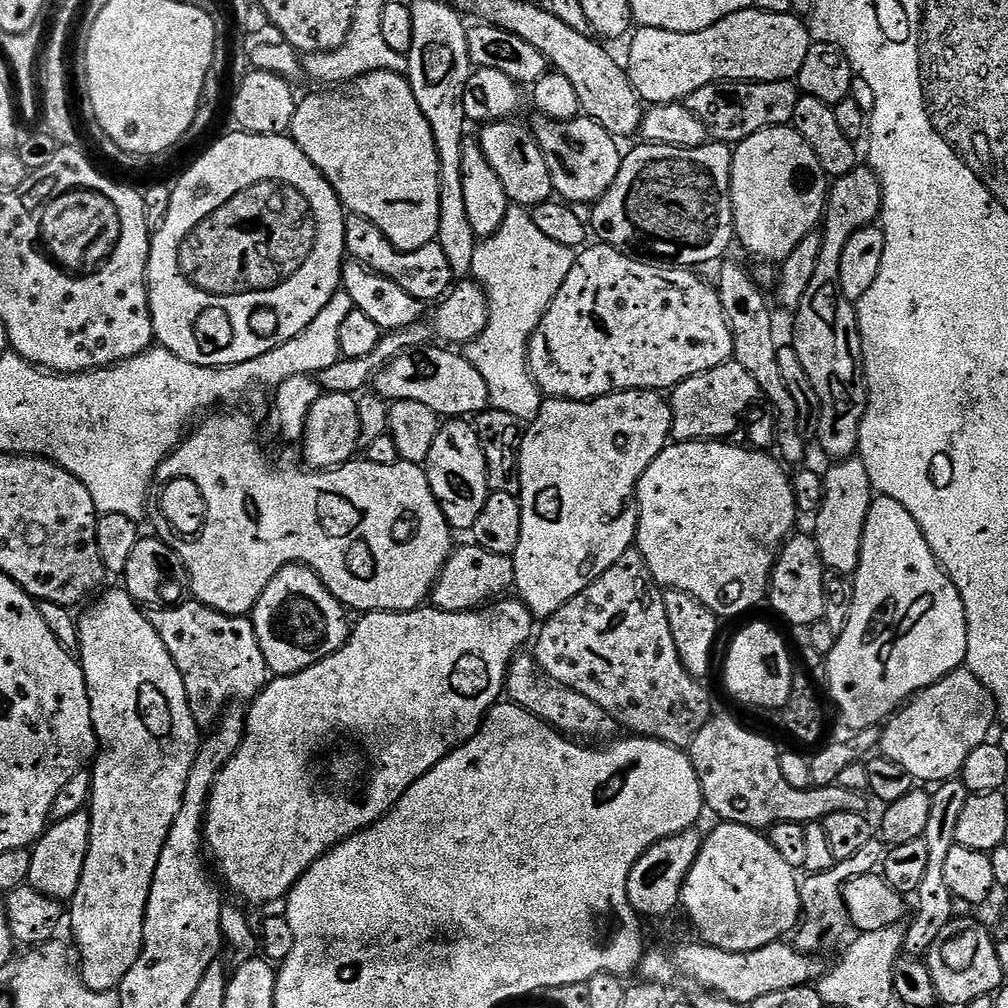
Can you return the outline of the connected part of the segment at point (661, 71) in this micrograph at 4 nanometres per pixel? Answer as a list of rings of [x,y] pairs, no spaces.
[[[755,6],[730,14],[726,18],[722,18],[718,22],[714,22],[714,26],[710,26],[701,32],[671,32],[670,30],[658,30],[657,28],[640,28],[637,36],[631,37],[632,45],[628,48],[628,60],[626,59],[626,71],[630,82],[634,86],[637,96],[645,105],[653,104],[675,104],[677,102],[687,101],[690,94],[694,94],[694,90],[702,90],[702,86],[713,84],[716,80],[792,80],[799,77],[802,70],[802,62],[806,62],[806,54],[813,44],[812,34],[809,25],[805,23],[801,17],[795,14],[770,14],[763,12],[761,8]]]

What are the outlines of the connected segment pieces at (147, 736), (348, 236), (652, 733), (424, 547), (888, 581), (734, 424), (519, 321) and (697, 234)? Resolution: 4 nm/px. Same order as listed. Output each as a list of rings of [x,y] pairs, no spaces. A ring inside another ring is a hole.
[[[117,586],[113,592],[107,592],[97,595],[78,616],[78,659],[88,687],[98,751],[90,768],[90,846],[78,890],[70,901],[70,924],[72,920],[80,977],[84,979],[84,985],[95,992],[117,991],[122,978],[130,974],[130,966],[134,966],[142,955],[146,906],[154,870],[158,866],[158,854],[162,854],[178,806],[182,806],[186,778],[190,778],[190,766],[194,766],[194,758],[202,743],[202,729],[196,724],[194,714],[190,714],[186,686],[178,666],[174,666],[174,658],[170,658],[166,650],[166,642],[158,638],[158,630],[150,626],[141,605],[127,590]]]
[[[349,213],[344,223],[345,253],[364,268],[390,278],[396,285],[401,286],[412,297],[423,300],[426,304],[443,299],[454,282],[450,264],[443,253],[440,244],[435,241],[427,243],[414,251],[399,251],[389,242],[385,235],[368,219]]]
[[[629,548],[614,566],[610,566],[610,570],[606,570],[606,574],[586,586],[582,594],[570,598],[562,610],[541,624],[544,625],[541,628],[539,625],[534,640],[534,657],[540,672],[556,684],[578,690],[578,694],[586,694],[586,698],[598,702],[598,706],[609,712],[623,731],[624,728],[628,731],[625,733],[688,750],[695,735],[713,715],[712,700],[700,685],[703,683],[689,674],[686,666],[682,666],[682,658],[678,658],[678,646],[674,646],[674,634],[670,634],[664,592],[650,574],[639,548]]]
[[[240,412],[234,413],[233,416],[211,416],[204,418],[209,420],[201,419],[200,429],[197,432],[189,431],[180,441],[180,445],[161,462],[150,489],[150,520],[152,516],[152,524],[156,527],[155,535],[178,554],[178,558],[188,571],[190,592],[195,599],[227,616],[247,617],[255,608],[262,590],[270,586],[274,574],[278,574],[288,564],[303,564],[304,567],[311,568],[345,609],[357,608],[357,613],[360,614],[415,612],[429,599],[445,562],[454,551],[454,543],[452,544],[454,530],[442,514],[430,490],[427,471],[421,465],[401,462],[394,466],[374,466],[374,462],[370,462],[367,458],[353,458],[340,468],[327,470],[299,472],[296,468],[276,469],[260,449],[260,444],[256,441],[256,424],[250,417],[243,416]]]
[[[877,495],[872,501],[870,510],[866,514],[866,526],[864,527],[864,537],[862,538],[862,550],[860,551],[860,565],[854,573],[854,606],[850,614],[850,622],[846,622],[846,630],[838,633],[834,650],[826,657],[827,681],[826,688],[832,691],[832,700],[836,703],[836,708],[840,711],[840,716],[844,719],[844,724],[853,733],[866,730],[868,727],[883,725],[897,710],[904,707],[917,692],[937,684],[946,674],[953,672],[955,668],[965,667],[966,650],[968,649],[968,623],[966,622],[966,610],[962,606],[962,598],[950,582],[950,578],[944,573],[944,567],[934,558],[918,522],[906,510],[906,506],[894,502],[894,498],[886,498]]]
[[[736,359],[714,366],[702,374],[686,378],[670,392],[672,406],[671,439],[676,442],[686,440],[724,440],[732,431],[741,427],[742,421],[761,399],[758,382],[740,365]]]
[[[523,206],[509,207],[506,218],[502,218],[502,226],[493,236],[481,239],[474,250],[471,279],[484,290],[488,299],[488,326],[479,337],[463,345],[462,354],[482,374],[482,379],[488,387],[488,403],[491,407],[502,410],[506,414],[514,414],[521,422],[530,422],[538,418],[545,397],[536,385],[532,371],[528,369],[528,343],[538,330],[550,302],[562,290],[562,282],[566,282],[566,274],[574,266],[577,253],[566,246],[558,246],[558,242],[550,242],[538,226],[534,226],[531,211]]]
[[[640,142],[633,152],[625,151],[621,168],[618,170],[618,176],[614,178],[613,185],[610,190],[606,190],[606,194],[602,194],[602,198],[591,205],[592,220],[590,216],[590,228],[593,233],[596,232],[601,241],[609,244],[611,248],[617,248],[620,252],[626,252],[630,256],[643,258],[649,262],[667,262],[669,265],[695,269],[695,264],[708,264],[711,260],[719,261],[724,251],[731,244],[734,244],[734,229],[732,227],[732,153],[733,149],[729,145],[719,142],[709,142],[698,146],[697,148],[675,148],[674,146],[666,146],[665,144],[650,144]]]

